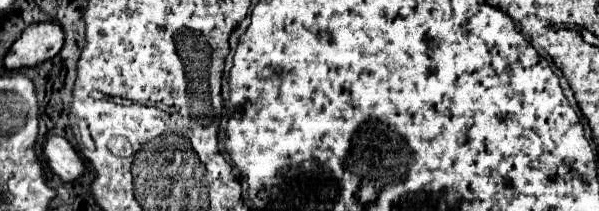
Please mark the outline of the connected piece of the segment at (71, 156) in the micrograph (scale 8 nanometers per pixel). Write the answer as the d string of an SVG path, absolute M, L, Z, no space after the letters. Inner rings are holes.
M59 135L49 137L43 143L43 153L47 157L49 167L65 181L71 183L75 179L79 179L85 173L85 163L79 157L79 153L73 149L73 145Z

